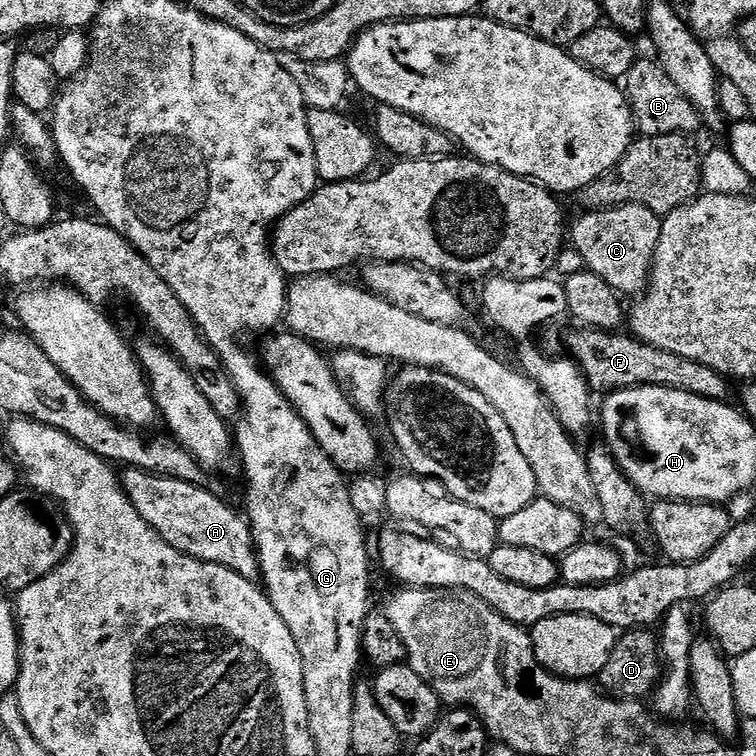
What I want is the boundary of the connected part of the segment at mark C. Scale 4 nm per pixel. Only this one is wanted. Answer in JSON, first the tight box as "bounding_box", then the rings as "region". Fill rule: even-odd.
{"bounding_box":[570,204,661,297],"region":[[[637,204],[588,210],[570,224],[570,244],[576,247],[587,271],[593,272],[618,294],[635,297],[645,291],[660,237],[661,217]]]}

